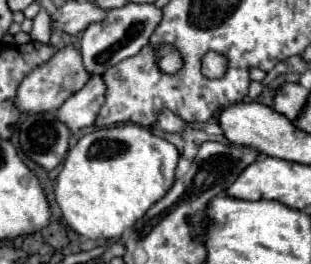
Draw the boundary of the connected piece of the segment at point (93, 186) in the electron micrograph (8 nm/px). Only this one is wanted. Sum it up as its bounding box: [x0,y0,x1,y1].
[55,124,179,238]

